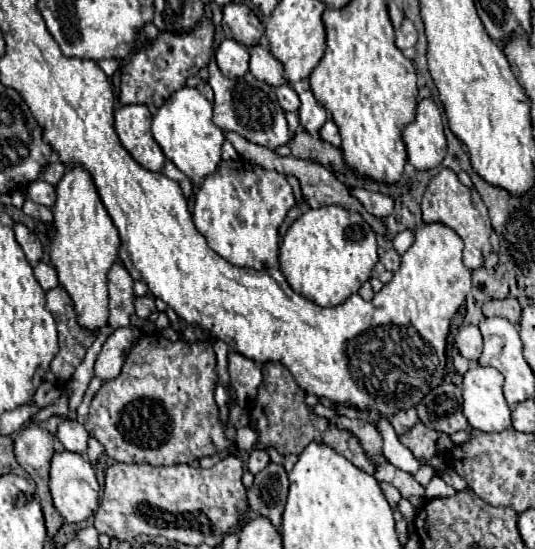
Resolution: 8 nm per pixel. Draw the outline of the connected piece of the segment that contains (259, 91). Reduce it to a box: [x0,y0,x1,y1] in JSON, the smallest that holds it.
[209,58,289,148]

